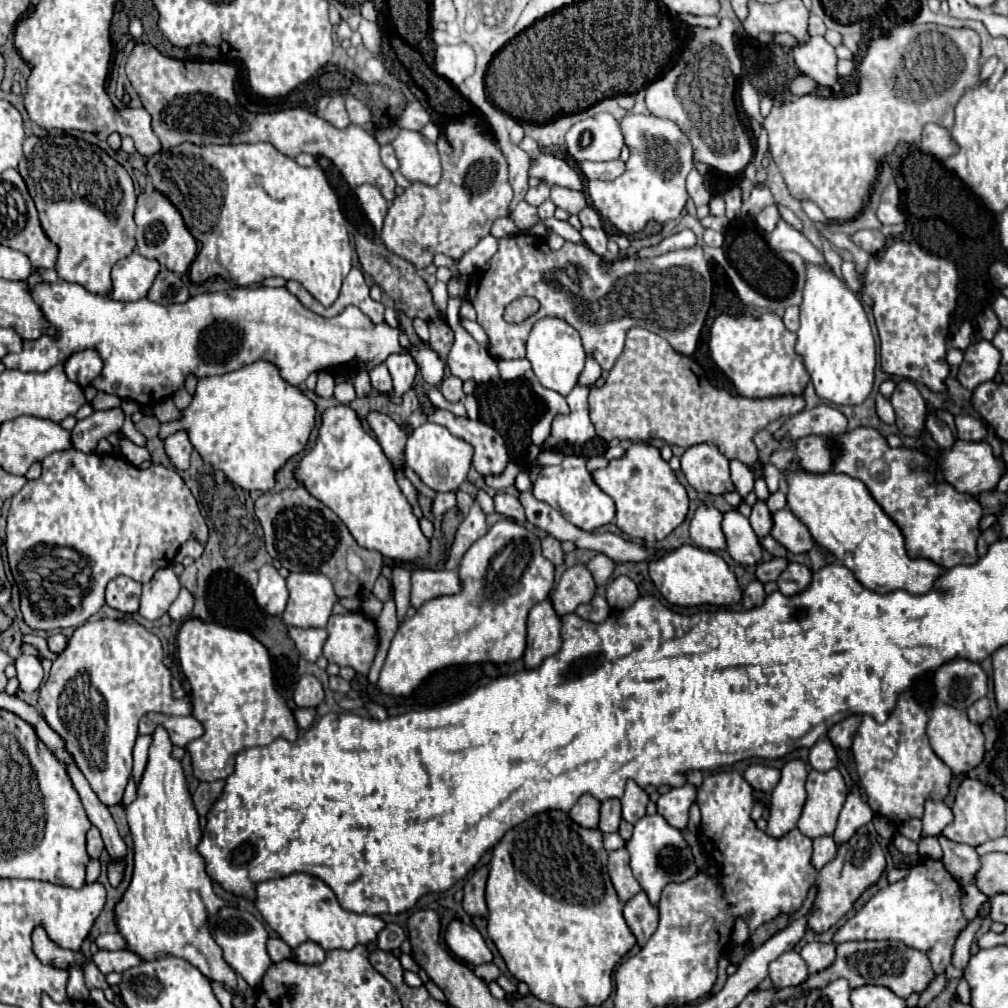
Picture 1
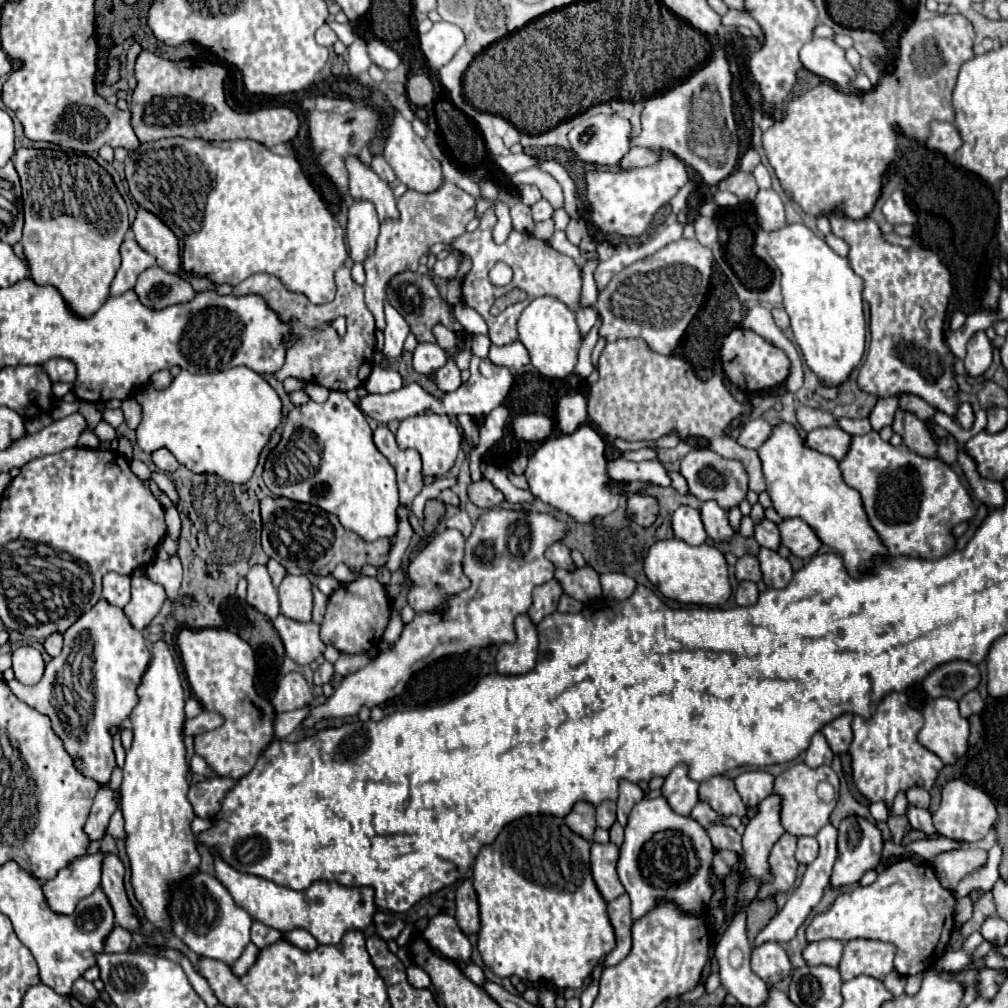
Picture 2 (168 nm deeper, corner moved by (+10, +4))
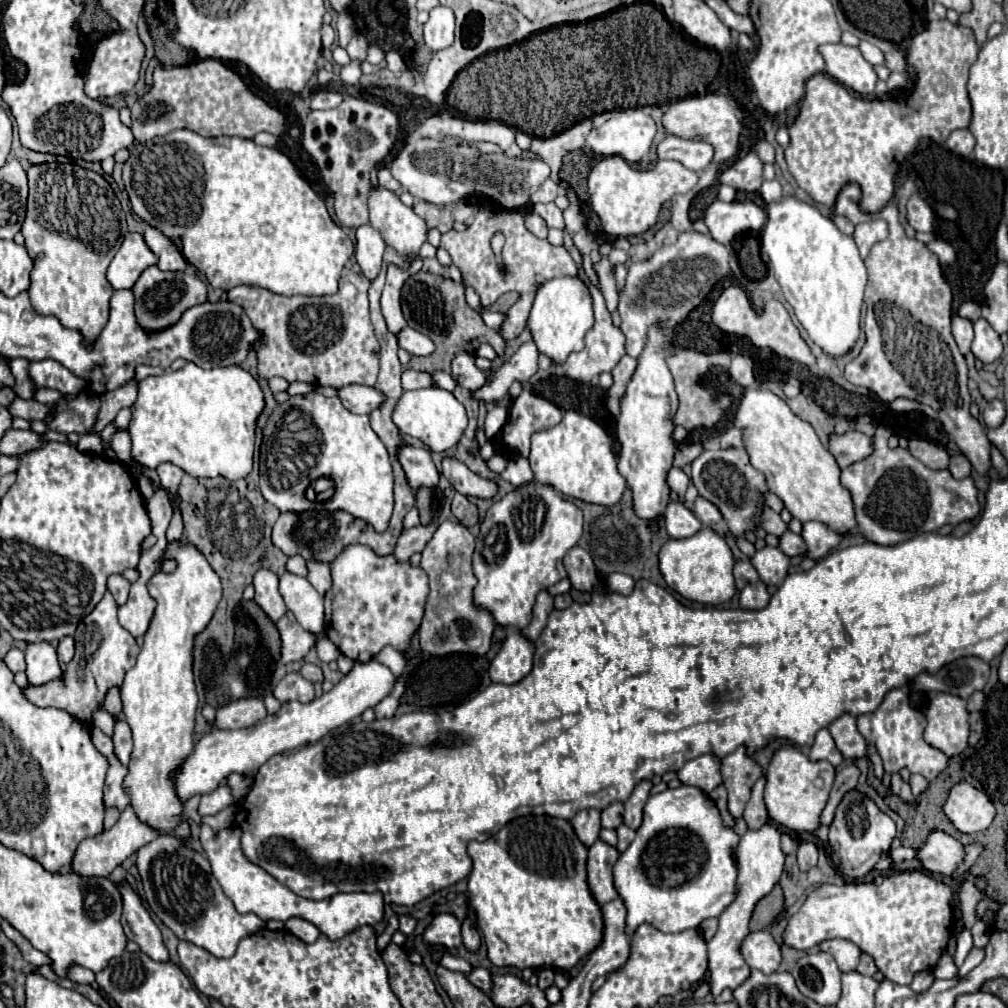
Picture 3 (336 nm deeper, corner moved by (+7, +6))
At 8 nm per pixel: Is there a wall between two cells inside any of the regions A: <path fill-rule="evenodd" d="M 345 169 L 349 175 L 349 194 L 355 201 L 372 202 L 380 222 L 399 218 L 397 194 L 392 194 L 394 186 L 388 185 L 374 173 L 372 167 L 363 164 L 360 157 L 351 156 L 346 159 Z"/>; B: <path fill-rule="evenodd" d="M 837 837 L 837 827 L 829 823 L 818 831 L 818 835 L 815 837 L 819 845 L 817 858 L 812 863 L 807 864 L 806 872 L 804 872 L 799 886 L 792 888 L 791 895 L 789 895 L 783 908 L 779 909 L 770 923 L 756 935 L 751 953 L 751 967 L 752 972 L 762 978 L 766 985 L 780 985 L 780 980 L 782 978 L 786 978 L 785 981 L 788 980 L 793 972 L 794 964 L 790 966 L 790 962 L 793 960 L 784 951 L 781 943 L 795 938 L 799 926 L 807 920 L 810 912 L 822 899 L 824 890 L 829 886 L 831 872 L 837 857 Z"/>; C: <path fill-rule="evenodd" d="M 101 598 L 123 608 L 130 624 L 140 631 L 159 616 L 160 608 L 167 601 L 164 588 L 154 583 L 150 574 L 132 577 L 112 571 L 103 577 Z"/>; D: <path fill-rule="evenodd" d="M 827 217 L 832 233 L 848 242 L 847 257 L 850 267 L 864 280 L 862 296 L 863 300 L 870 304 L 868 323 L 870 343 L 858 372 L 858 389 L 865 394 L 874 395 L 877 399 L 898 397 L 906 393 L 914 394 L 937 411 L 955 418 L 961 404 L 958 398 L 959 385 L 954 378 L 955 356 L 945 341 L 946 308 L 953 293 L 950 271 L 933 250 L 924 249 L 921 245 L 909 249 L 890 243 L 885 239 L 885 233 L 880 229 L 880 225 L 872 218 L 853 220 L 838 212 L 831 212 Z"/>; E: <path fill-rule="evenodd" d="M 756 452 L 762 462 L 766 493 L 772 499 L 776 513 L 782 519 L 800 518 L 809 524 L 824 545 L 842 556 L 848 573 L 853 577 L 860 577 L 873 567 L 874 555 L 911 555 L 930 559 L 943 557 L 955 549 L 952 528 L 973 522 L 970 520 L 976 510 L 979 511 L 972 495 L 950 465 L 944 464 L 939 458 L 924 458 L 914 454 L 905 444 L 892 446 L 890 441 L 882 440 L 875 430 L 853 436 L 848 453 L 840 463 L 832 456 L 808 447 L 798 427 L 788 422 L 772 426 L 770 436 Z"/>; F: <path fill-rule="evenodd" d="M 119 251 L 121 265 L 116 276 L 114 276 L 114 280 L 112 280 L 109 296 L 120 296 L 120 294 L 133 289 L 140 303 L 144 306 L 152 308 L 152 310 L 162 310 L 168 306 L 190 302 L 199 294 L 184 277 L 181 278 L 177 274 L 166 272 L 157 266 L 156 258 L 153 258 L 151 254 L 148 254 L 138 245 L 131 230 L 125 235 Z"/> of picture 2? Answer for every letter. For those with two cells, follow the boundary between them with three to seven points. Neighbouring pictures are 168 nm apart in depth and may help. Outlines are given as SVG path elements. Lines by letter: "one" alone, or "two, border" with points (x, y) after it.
A: one
B: two, border (780, 943), (768, 940), (753, 945)
C: two, border (131, 576), (130, 599), (123, 607)
D: one
E: two, border (839, 463), (841, 477), (859, 494), (867, 521), (889, 554)
F: two, border (156, 265), (147, 267), (136, 279), (133, 288)

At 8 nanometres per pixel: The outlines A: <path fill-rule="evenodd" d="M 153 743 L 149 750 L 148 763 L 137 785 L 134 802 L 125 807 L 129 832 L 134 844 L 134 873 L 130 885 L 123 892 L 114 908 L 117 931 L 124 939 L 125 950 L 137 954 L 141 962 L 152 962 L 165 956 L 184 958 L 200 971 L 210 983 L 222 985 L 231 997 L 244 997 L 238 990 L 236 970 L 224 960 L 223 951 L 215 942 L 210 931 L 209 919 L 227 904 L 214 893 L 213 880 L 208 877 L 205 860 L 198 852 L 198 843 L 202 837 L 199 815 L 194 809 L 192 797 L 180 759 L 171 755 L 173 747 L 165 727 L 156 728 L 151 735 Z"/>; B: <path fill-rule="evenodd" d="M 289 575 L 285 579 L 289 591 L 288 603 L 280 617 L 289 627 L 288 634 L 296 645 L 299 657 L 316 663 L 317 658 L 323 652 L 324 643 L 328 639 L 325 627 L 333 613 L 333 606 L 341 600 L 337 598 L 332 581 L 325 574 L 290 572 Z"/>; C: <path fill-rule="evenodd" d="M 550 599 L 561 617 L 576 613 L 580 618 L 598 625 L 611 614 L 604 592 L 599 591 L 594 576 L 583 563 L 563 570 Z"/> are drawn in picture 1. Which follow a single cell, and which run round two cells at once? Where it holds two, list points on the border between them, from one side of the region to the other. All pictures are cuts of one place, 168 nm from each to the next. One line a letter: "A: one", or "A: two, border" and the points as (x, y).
A: one
B: two, border (289, 627), (314, 626), (324, 628)
C: two, border (599, 591), (588, 602), (582, 603), (575, 612)

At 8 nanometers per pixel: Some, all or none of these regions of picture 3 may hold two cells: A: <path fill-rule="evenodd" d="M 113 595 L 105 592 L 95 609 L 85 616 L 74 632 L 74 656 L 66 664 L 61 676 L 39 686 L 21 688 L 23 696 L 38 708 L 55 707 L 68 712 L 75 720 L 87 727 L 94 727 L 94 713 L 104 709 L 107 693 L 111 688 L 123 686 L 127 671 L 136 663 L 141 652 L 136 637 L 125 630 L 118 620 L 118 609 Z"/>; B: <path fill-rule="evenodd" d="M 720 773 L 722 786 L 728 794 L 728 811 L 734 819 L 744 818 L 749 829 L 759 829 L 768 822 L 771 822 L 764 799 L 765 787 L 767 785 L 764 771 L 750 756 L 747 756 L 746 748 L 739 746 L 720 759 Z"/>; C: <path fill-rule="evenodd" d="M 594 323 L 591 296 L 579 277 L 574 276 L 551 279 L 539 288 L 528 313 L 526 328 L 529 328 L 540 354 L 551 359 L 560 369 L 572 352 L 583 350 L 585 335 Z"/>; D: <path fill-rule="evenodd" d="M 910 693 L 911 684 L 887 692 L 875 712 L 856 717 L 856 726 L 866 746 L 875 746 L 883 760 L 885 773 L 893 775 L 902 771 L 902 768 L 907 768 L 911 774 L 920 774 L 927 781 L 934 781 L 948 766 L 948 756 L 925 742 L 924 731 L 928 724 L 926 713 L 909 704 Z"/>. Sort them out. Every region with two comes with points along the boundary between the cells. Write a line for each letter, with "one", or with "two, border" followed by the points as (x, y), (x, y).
A: one
B: two, border (763, 776), (761, 775), (751, 785), (749, 798), (746, 801), (742, 816)
C: one
D: one

